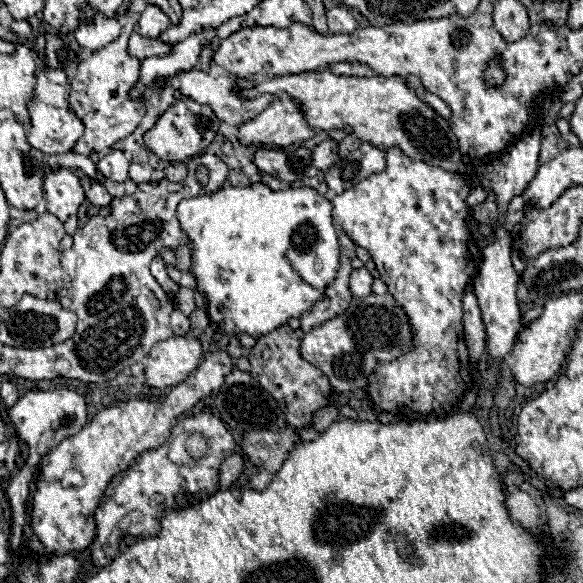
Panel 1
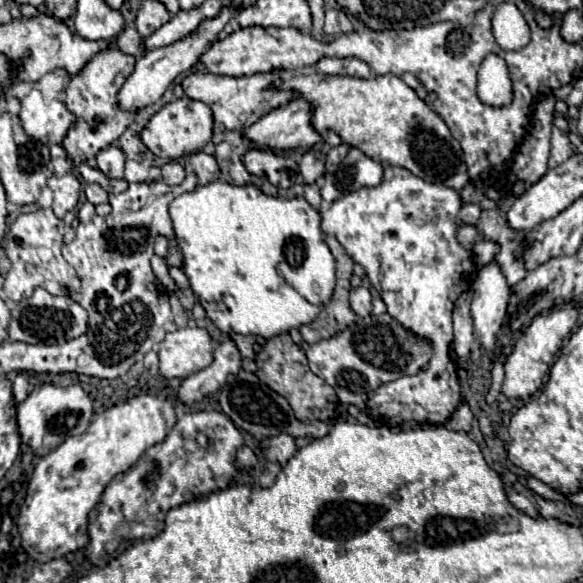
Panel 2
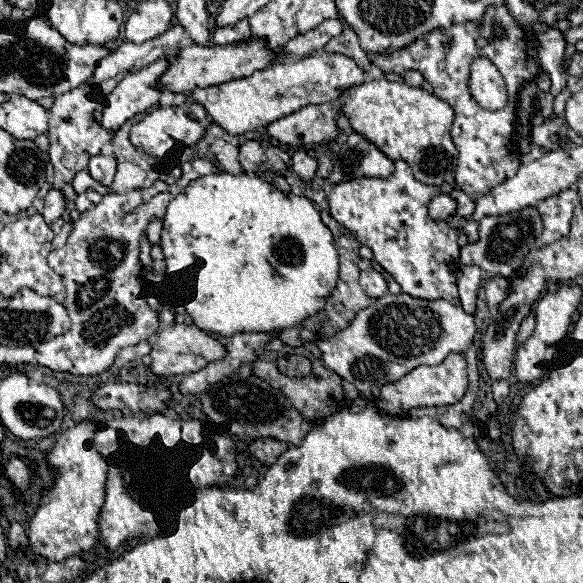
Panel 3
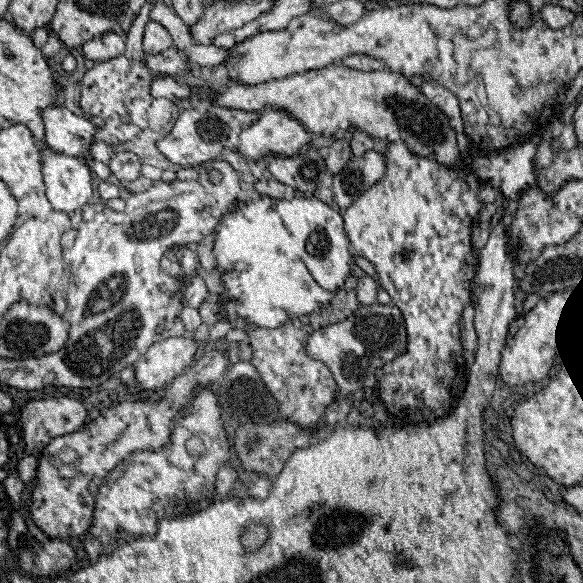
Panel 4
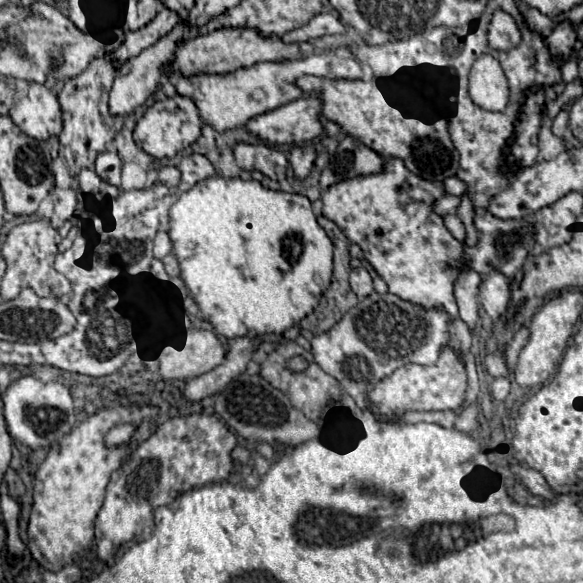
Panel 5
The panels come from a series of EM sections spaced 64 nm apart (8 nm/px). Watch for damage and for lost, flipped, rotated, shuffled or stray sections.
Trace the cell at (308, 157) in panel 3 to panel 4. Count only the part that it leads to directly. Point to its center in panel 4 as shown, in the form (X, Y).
(340, 152)

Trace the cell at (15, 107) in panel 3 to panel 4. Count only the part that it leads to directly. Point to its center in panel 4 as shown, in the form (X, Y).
(69, 135)

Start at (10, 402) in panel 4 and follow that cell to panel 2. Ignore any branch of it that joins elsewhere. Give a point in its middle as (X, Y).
(21, 385)

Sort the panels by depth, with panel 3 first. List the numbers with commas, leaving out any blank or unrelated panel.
3, 5, 2, 1, 4

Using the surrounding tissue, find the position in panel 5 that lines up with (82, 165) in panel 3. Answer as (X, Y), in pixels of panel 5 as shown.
(86, 163)

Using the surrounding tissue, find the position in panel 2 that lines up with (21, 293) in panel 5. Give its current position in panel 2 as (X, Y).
(33, 290)

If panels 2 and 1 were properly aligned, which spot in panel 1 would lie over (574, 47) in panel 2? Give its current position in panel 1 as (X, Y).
(573, 39)

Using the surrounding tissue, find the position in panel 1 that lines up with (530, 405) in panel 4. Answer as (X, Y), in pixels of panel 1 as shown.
(542, 406)

